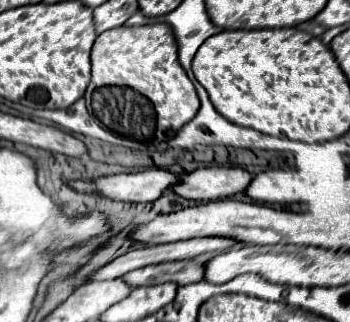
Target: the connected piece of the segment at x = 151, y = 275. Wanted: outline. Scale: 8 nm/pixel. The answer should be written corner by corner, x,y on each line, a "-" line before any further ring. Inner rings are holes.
182,260
182,262
162,262
154,266
144,266
134,272
122,276
122,280
130,288
154,286
164,282
176,282
178,286
186,286
202,280
202,260

